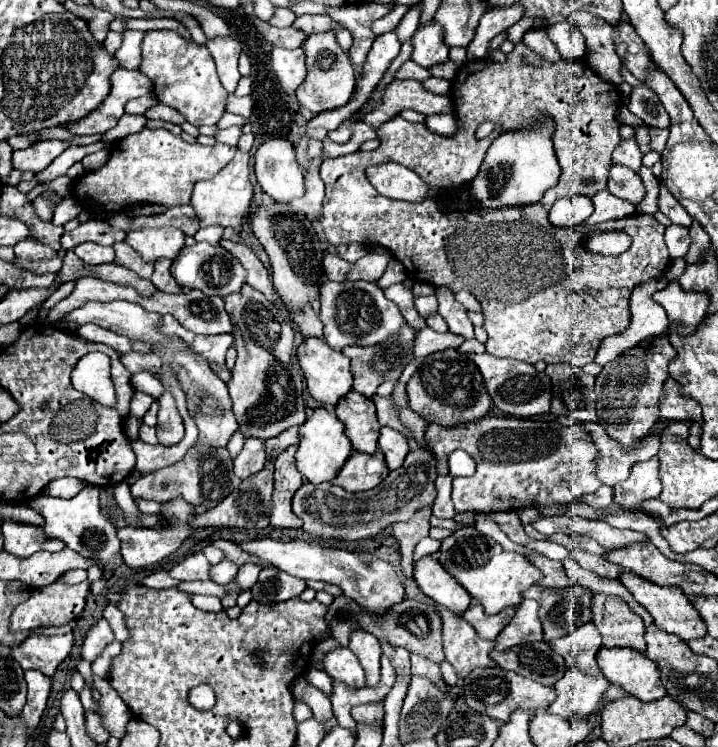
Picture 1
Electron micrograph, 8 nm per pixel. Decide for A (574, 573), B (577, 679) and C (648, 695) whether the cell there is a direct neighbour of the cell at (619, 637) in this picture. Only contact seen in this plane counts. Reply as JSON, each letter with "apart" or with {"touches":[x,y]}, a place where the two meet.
{"A":{"touches":[626,603]},"B":"apart","C":{"touches":[623,647]}}

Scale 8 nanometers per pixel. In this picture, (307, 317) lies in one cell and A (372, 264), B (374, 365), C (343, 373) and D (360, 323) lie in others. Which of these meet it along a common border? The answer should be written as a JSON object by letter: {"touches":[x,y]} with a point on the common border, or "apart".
{"A":"apart","B":"apart","C":{"touches":[314,337]},"D":{"touches":[322,325]}}

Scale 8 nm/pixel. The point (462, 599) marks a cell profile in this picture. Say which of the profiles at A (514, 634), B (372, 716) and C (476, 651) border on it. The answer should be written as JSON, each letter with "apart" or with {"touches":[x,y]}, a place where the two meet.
{"A":"apart","B":"apart","C":{"touches":[450,611]}}

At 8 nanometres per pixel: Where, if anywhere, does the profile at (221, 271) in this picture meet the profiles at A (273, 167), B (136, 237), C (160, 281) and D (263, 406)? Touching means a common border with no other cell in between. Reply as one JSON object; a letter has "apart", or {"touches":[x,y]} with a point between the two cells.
{"A":"apart","B":{"touches":[179,251]},"C":{"touches":[174,277]},"D":{"touches":[235,292]}}

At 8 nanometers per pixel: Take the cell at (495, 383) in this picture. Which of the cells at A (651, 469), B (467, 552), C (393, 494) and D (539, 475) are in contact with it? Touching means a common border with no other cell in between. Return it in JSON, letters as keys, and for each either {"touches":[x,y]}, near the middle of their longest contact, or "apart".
{"A":"apart","B":"apart","C":"apart","D":{"touches":[527,418]}}

